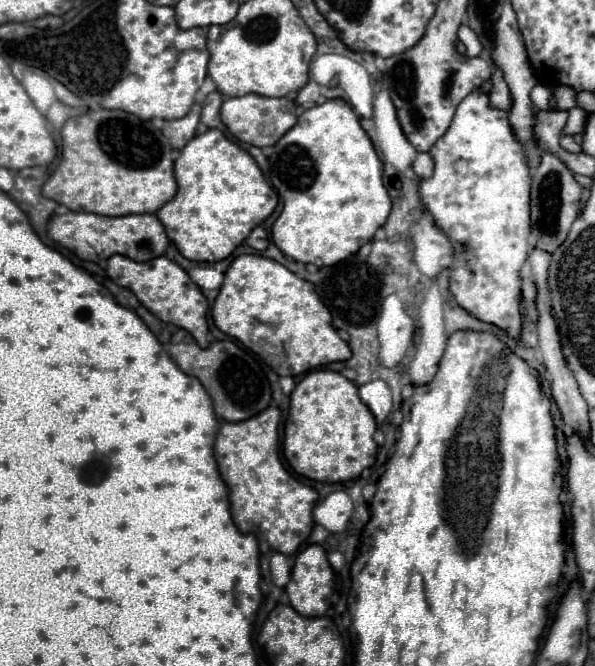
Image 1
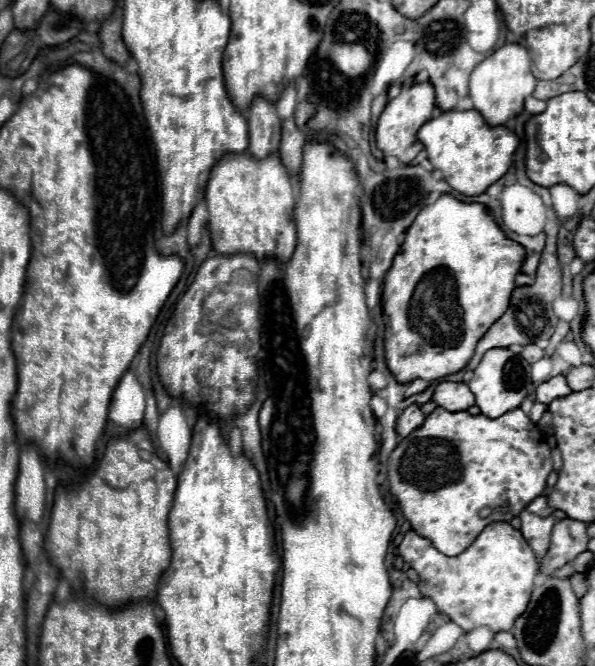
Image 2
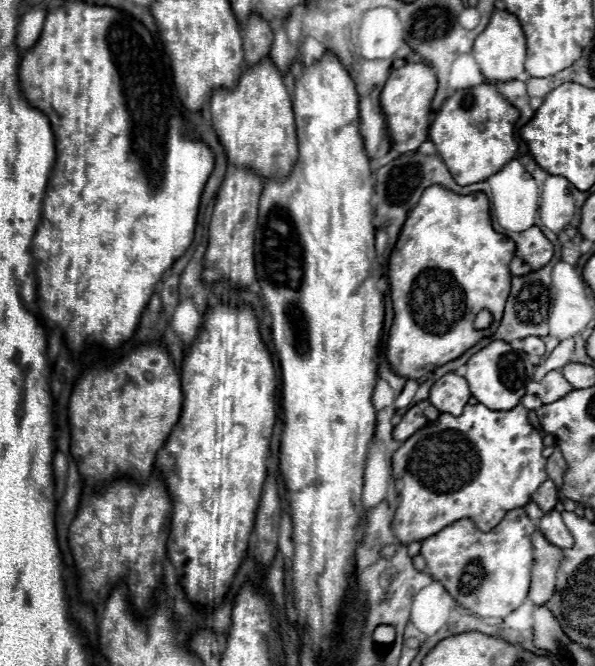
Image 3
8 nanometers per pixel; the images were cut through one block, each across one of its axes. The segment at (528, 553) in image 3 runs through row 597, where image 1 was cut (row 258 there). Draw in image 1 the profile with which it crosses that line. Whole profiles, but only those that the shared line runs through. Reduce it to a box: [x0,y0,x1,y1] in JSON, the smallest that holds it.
[420,90,530,338]

